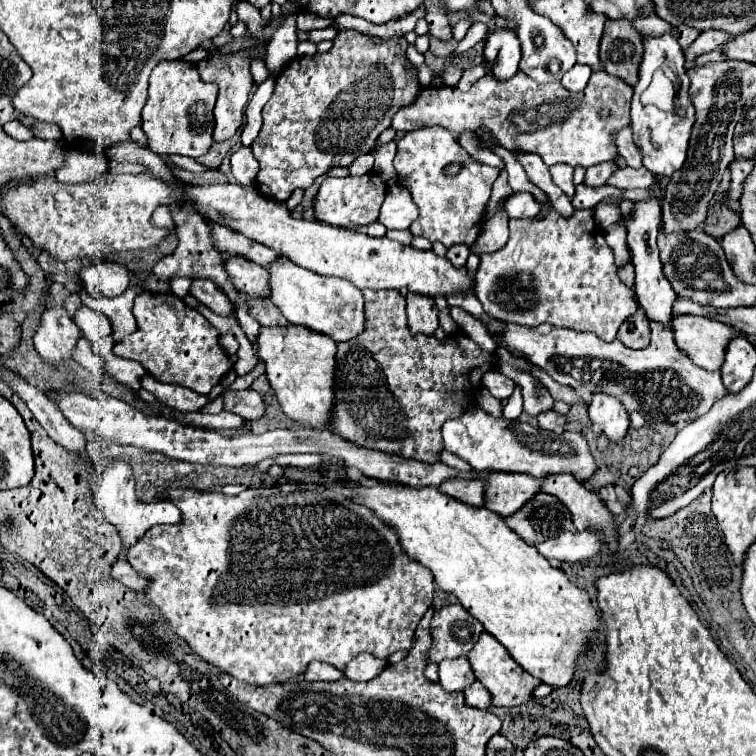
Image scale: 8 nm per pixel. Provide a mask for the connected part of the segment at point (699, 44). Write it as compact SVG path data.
M716 29L704 31L704 33L700 33L700 37L684 51L684 53L686 53L686 59L688 59L688 61L694 61L698 55L704 55L704 53L714 51L716 47L722 47L722 45L728 43L732 37L734 37L734 35L728 35L728 33L716 31Z

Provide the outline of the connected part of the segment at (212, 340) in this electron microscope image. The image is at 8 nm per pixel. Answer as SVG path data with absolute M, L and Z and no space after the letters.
M142 291L134 299L132 313L138 329L114 345L114 355L138 361L158 381L182 385L200 395L208 395L210 389L232 369L230 357L218 343L218 329L176 295Z

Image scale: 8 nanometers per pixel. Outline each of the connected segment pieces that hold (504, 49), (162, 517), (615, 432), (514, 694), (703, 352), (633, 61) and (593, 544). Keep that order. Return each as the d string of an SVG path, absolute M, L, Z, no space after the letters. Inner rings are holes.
M506 27L492 31L486 41L484 55L498 81L512 79L518 73L520 63L520 41L516 39L516 31Z
M118 459L112 465L104 467L104 475L102 475L102 481L100 481L100 487L98 487L94 499L96 499L96 505L100 507L104 519L116 527L124 549L130 549L132 545L136 545L150 527L154 527L158 523L178 523L180 521L180 511L170 501L152 501L152 503L138 501L136 491L134 491L132 467Z
M592 395L588 403L588 415L592 423L600 425L610 441L620 441L630 425L628 411L624 411L624 405L612 395Z
M486 631L480 635L474 649L468 653L468 661L476 679L490 691L494 707L524 705L532 697L532 689L540 685L540 681L536 677L530 677L530 673L524 673L524 669L508 655L508 651L504 651L504 647Z
M674 315L672 331L676 347L706 371L720 369L728 341L738 335L734 327L694 315Z
M606 21L600 43L600 59L608 75L620 77L634 87L642 51L642 35L630 21Z
M576 531L576 533L562 533L554 539L538 543L536 549L548 561L556 559L562 563L576 563L598 555L604 549L604 545L600 537L592 531L582 531L582 533Z

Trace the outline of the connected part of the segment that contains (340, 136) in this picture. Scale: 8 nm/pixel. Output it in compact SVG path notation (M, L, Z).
M340 31L328 53L314 57L296 57L276 79L276 89L262 109L264 125L252 143L252 153L260 163L256 185L268 199L286 201L294 189L308 189L316 177L332 167L348 167L358 155L370 153L378 135L390 127L398 109L414 103L420 87L414 65L406 59L406 39L390 39L374 43L358 31Z

